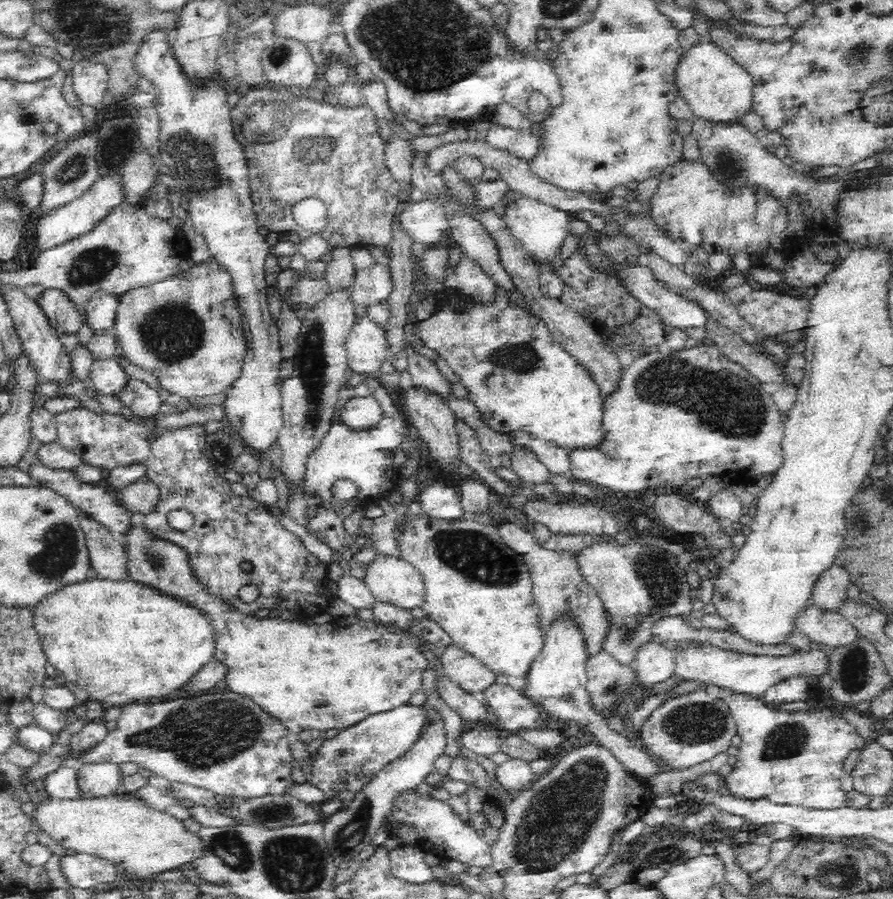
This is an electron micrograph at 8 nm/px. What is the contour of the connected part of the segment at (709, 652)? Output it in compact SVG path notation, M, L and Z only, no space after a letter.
M710 646L705 648L689 648L675 656L677 668L675 677L683 680L697 681L704 687L715 686L726 688L737 694L748 694L754 698L763 699L766 690L786 681L788 678L808 678L820 681L820 678L829 672L830 660L828 654L820 648L809 647L797 649L786 656L752 656L729 652L722 648Z

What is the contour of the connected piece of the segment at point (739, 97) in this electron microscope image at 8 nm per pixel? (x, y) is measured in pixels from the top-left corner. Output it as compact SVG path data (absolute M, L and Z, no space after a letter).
M699 40L684 50L676 69L679 96L685 98L698 119L716 123L739 123L752 112L754 81L752 75L736 64L716 45Z

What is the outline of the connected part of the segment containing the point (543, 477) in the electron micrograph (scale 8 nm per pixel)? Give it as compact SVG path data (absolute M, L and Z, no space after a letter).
M514 445L514 450L510 454L510 468L518 474L520 479L526 481L529 487L548 481L551 474L538 456L530 448L524 446Z

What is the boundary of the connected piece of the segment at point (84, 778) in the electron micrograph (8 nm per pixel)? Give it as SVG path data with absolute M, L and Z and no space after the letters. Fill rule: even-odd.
M82 763L78 770L78 785L83 798L102 798L116 794L123 776L116 763Z

